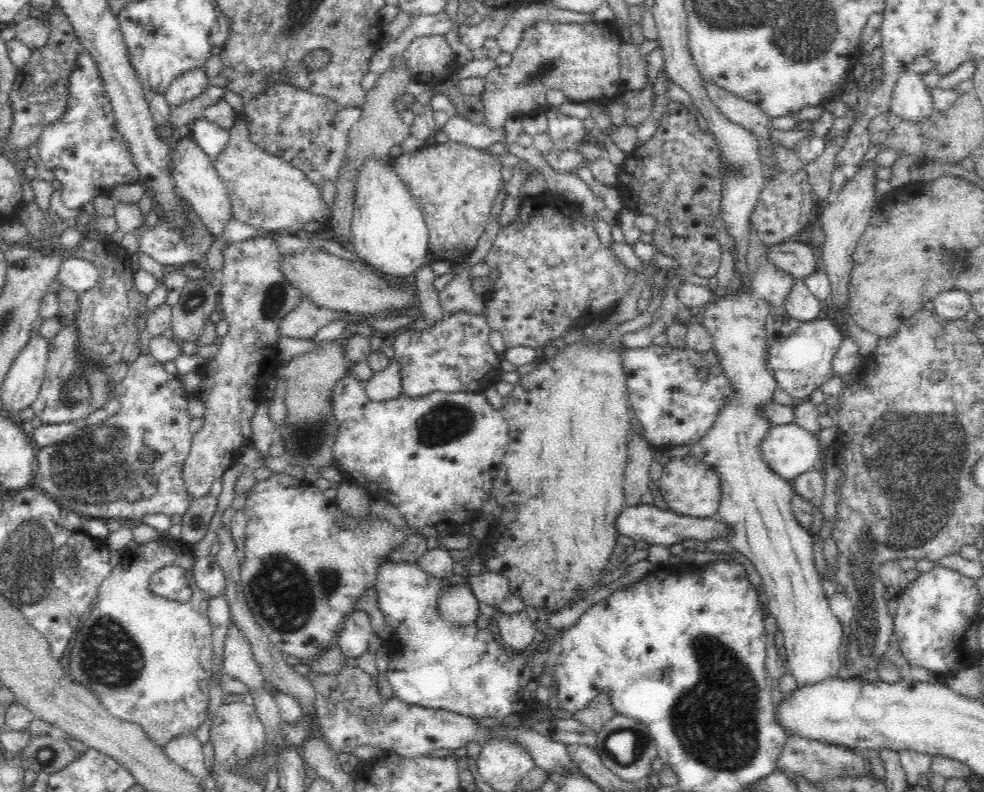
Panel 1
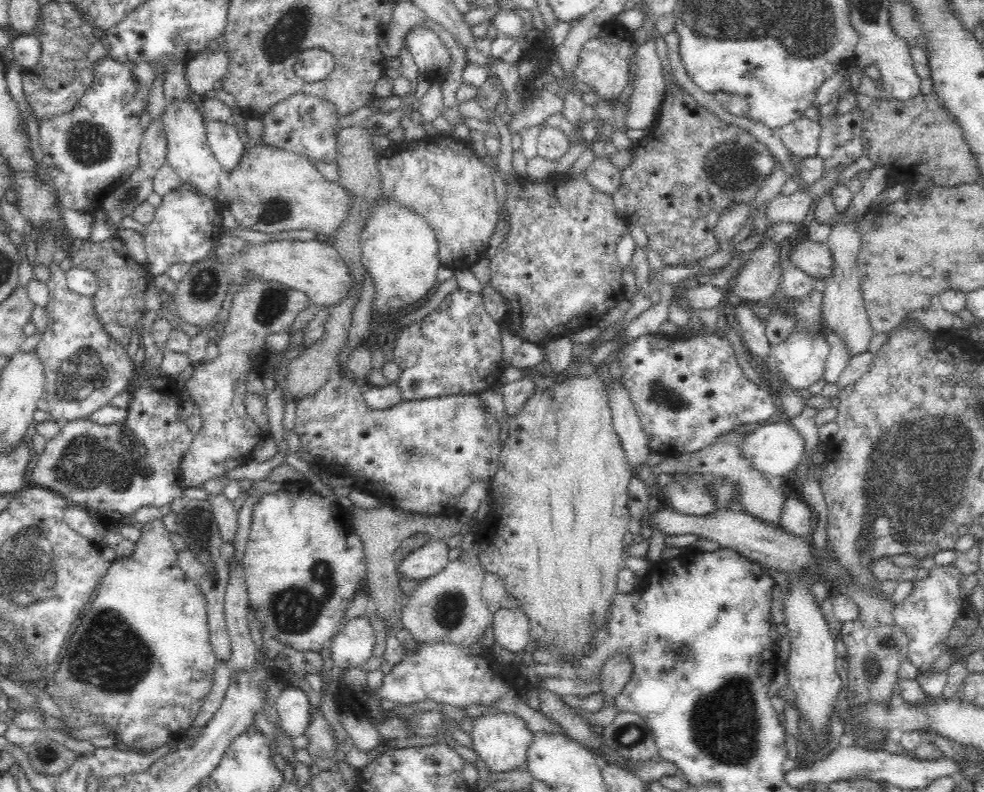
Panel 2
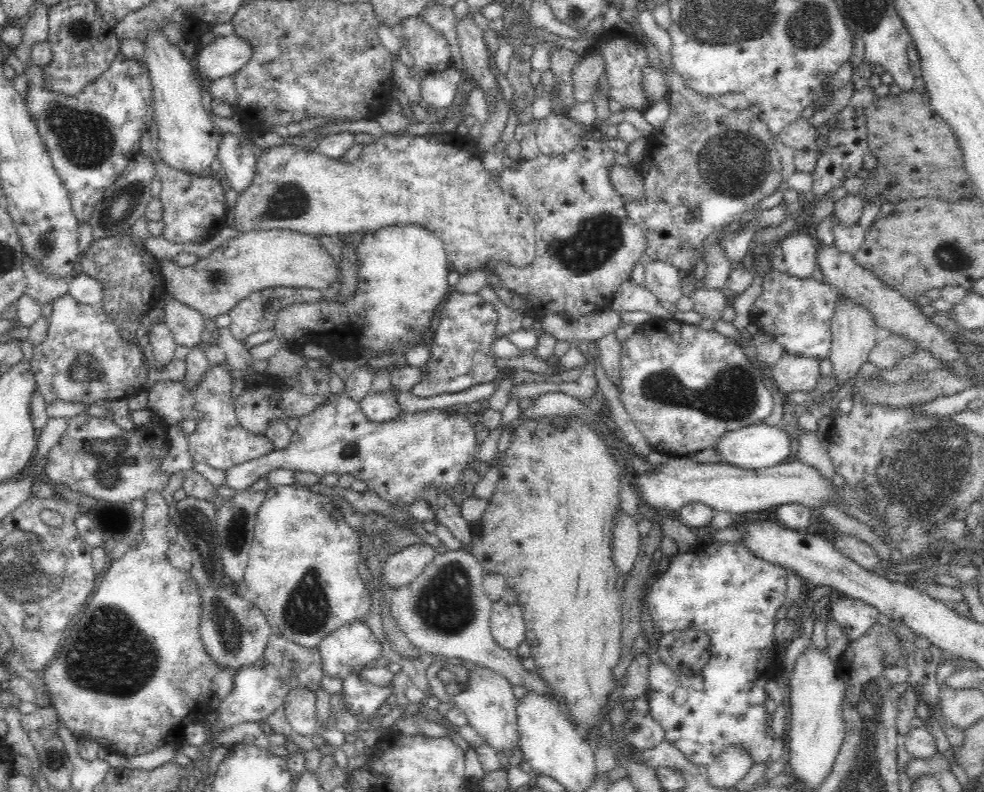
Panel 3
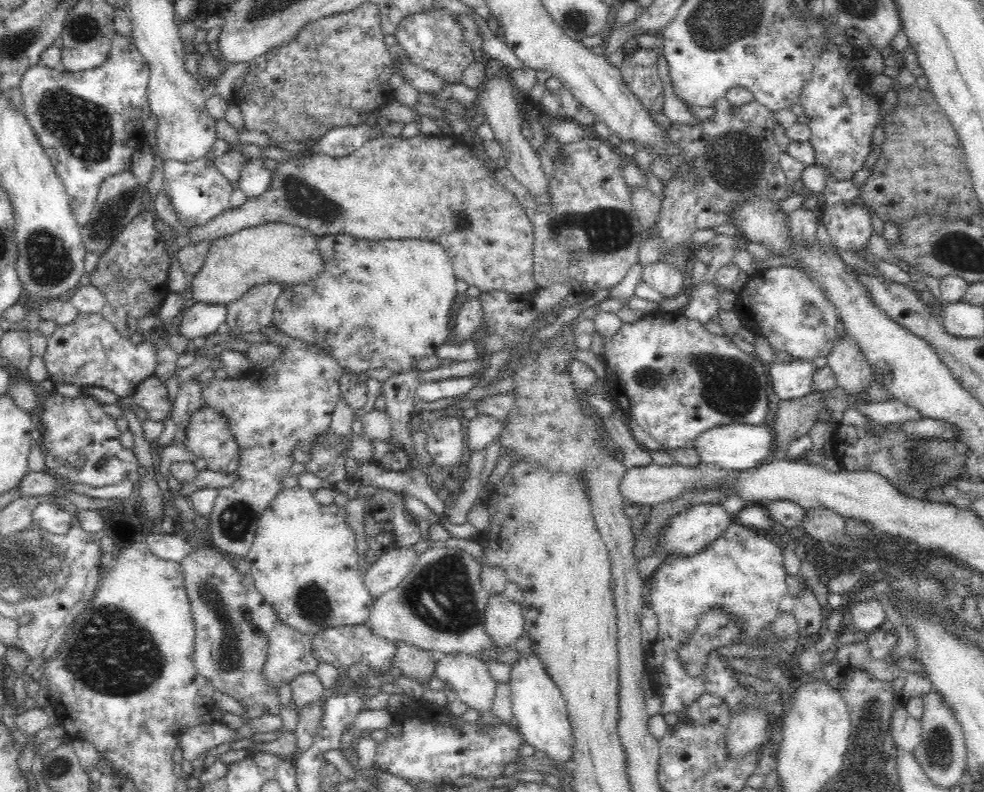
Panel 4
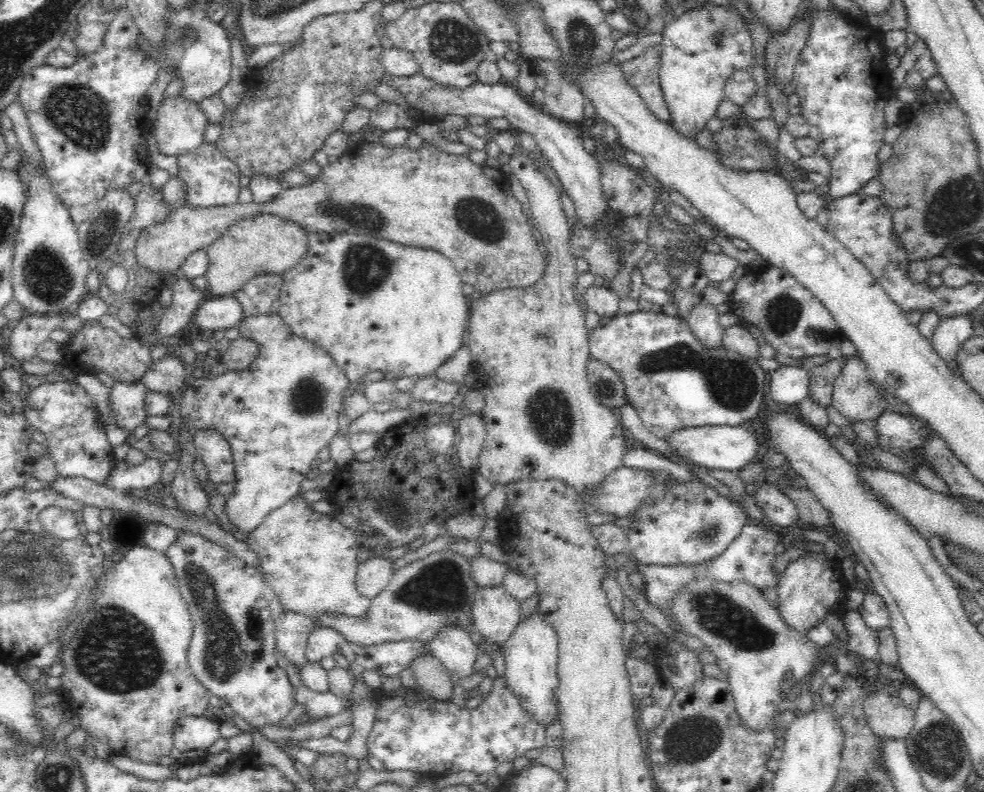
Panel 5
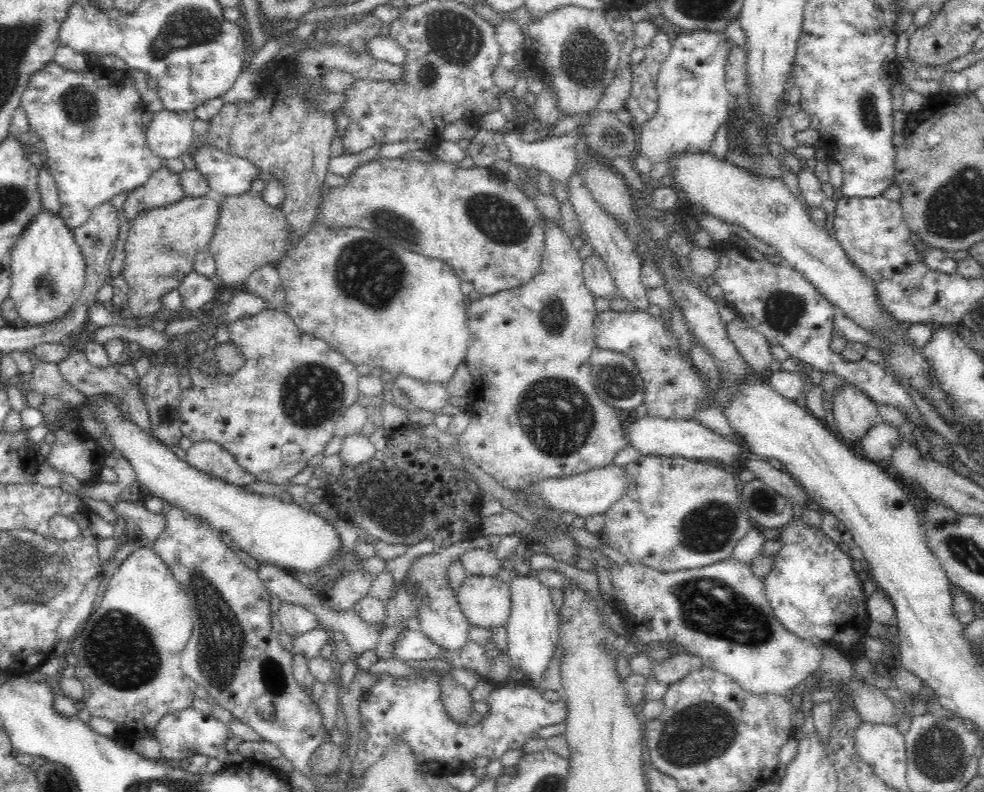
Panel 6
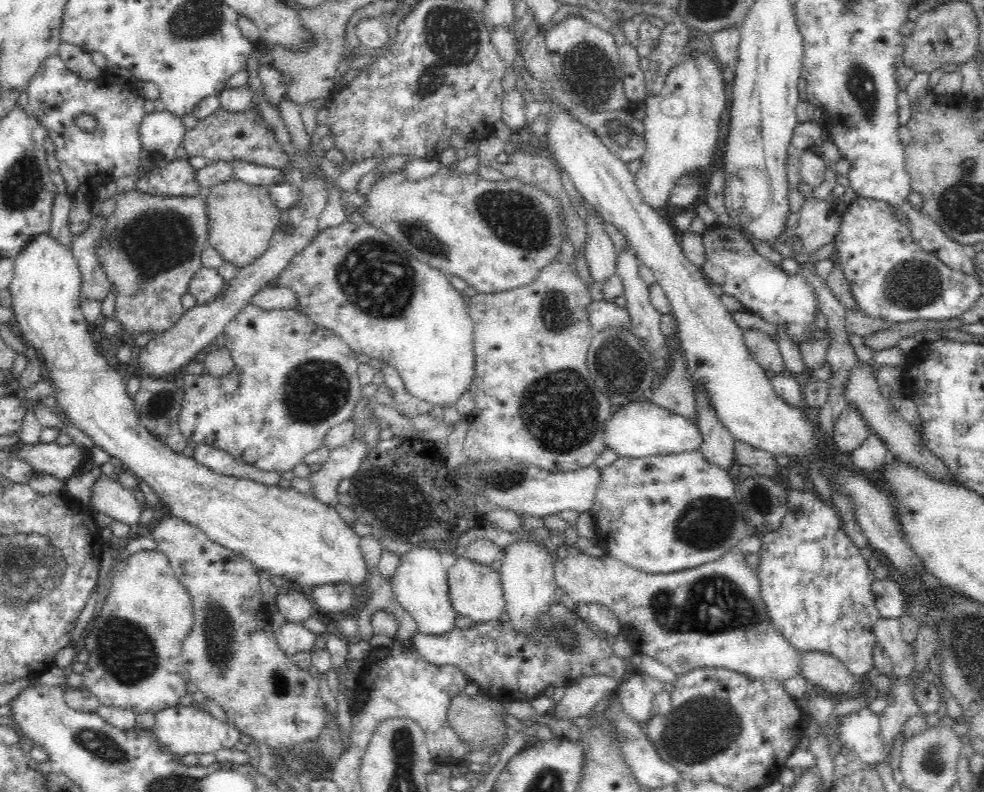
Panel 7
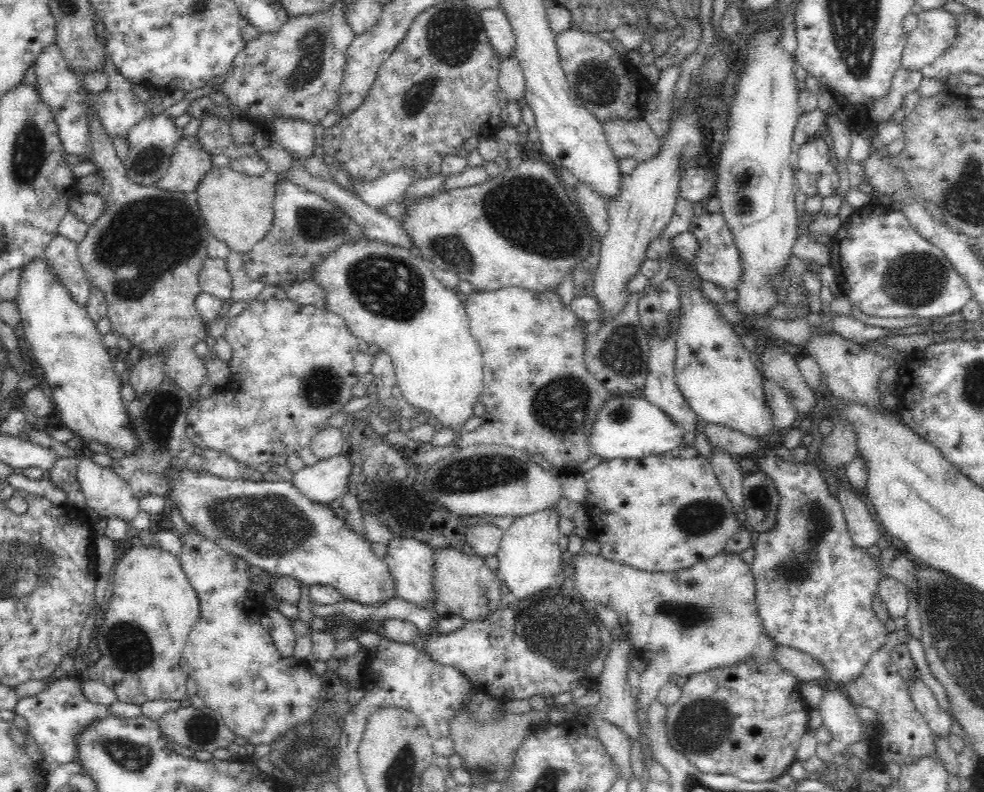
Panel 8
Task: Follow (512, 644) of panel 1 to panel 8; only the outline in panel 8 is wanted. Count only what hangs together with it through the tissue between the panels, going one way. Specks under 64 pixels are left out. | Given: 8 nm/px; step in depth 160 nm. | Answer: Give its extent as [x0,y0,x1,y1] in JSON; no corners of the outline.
[433,549,502,621]

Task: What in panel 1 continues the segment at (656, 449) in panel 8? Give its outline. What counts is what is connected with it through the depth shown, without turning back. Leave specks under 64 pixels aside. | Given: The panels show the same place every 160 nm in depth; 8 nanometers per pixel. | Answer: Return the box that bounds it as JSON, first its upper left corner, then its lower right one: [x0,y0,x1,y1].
[759,424,823,480]

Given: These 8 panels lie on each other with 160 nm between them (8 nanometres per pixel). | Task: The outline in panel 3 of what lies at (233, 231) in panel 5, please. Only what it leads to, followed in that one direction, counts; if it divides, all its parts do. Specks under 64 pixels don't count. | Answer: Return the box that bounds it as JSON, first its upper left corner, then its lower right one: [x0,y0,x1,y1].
[158,229,340,320]

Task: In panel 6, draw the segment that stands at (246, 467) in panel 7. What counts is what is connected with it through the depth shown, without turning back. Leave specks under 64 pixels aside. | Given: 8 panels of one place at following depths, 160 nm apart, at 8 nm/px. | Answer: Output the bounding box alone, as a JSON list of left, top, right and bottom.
[184,441,254,485]

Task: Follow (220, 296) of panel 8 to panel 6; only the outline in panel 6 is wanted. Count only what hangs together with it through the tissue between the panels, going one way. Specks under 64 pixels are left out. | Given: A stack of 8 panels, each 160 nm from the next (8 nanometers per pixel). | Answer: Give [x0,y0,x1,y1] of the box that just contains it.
[177,270,222,314]

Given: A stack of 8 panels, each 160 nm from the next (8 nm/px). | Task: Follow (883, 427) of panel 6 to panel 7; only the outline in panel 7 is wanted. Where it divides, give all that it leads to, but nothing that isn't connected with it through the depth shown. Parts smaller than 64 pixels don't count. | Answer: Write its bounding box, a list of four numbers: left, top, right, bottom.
[848,431,889,473]

